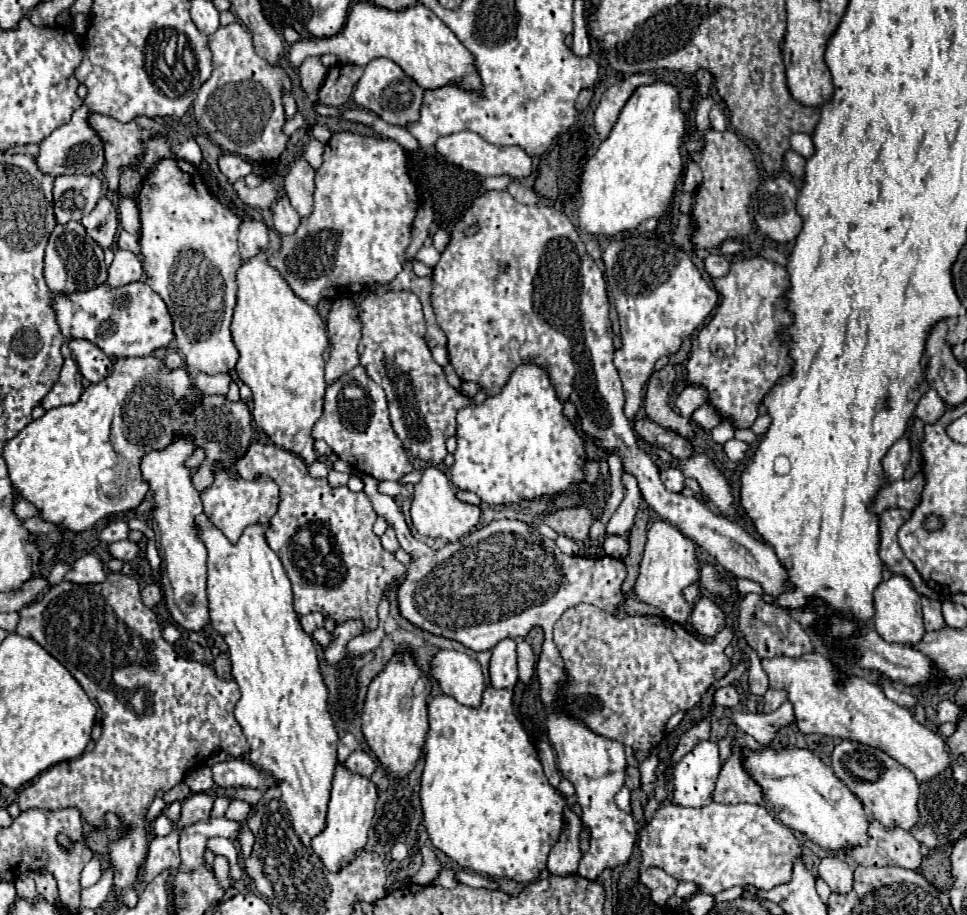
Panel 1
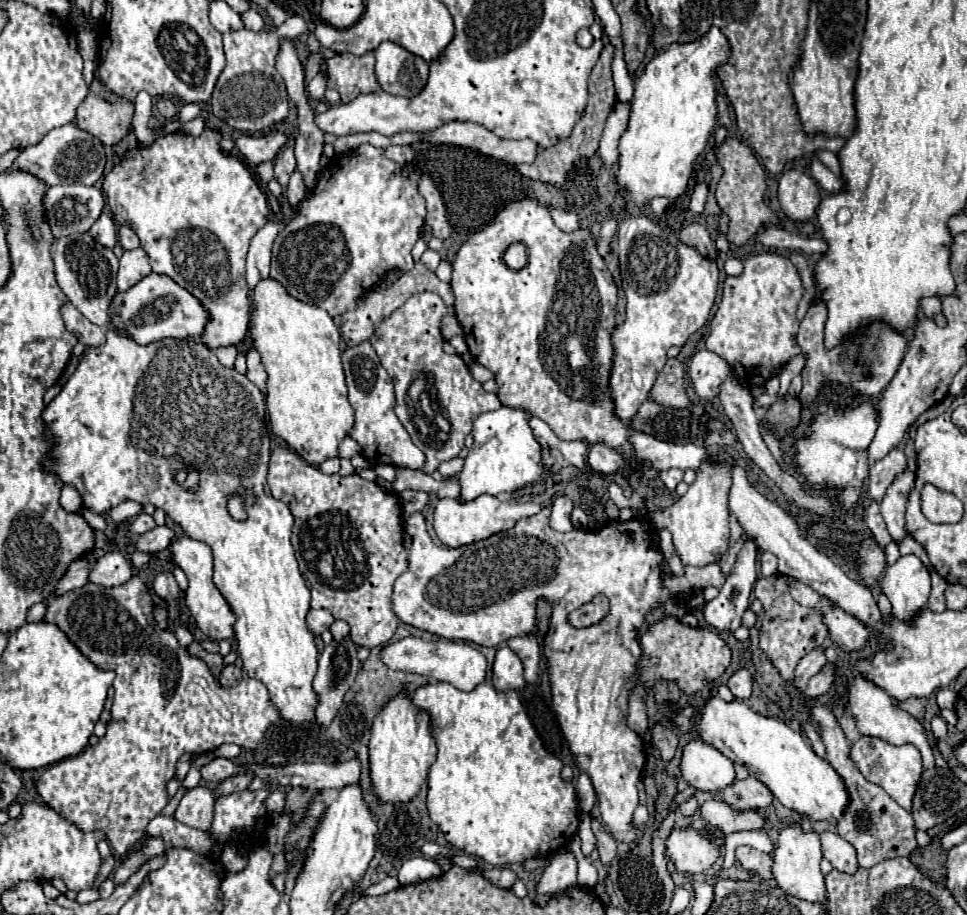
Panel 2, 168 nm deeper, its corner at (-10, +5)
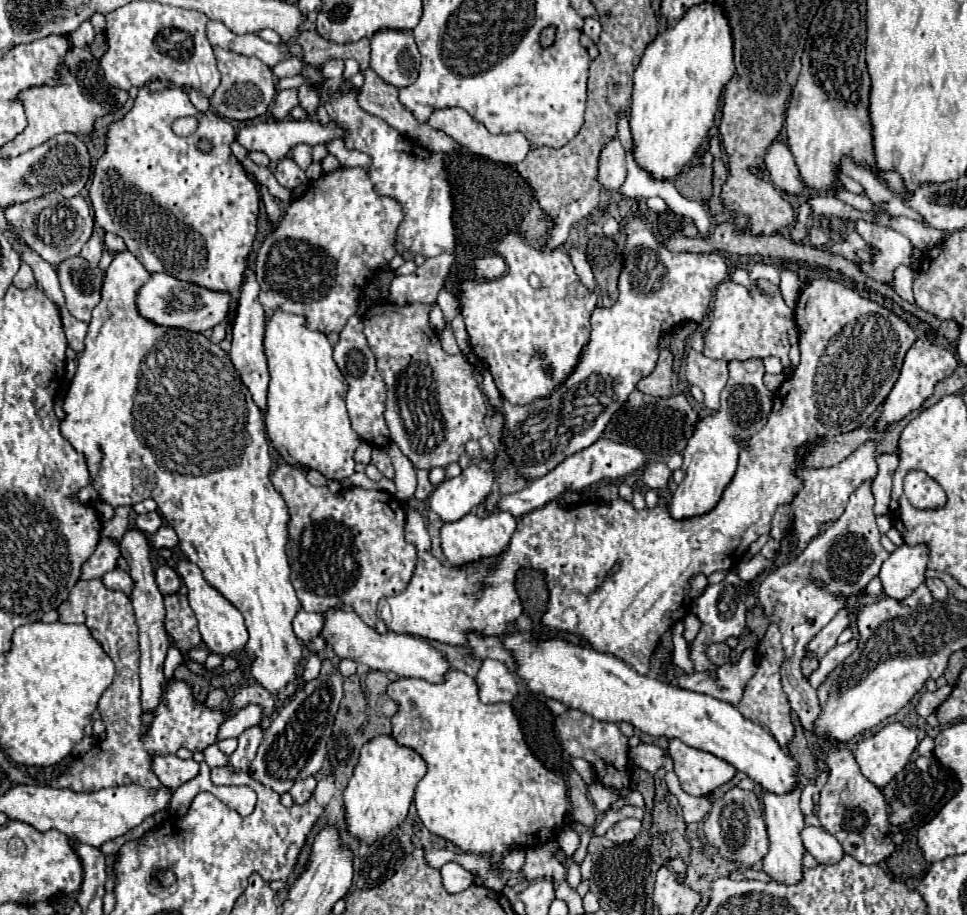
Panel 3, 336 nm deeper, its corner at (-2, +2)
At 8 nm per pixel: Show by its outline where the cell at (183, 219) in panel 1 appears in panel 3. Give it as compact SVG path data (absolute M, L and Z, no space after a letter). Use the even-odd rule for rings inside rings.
M140 88L134 106L124 120L110 124L106 136L106 154L98 160L90 186L90 200L98 226L102 226L104 232L122 236L130 252L132 244L136 244L134 254L150 274L166 272L178 280L192 282L208 290L226 292L232 298L230 312L234 312L238 304L242 274L256 238L256 220L260 208L256 184L248 178L230 150L230 142L234 138L236 134L232 124L214 112L200 114L190 104L186 90L164 88L160 92L150 92L148 88ZM184 116L200 118L196 132L188 138L180 138L172 132L172 122ZM200 138L210 138L212 152L198 152L196 140Z

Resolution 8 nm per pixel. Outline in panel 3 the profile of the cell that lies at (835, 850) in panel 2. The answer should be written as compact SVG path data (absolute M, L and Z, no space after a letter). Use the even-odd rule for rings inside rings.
M806 826L802 830L802 840L804 840L806 852L810 852L820 864L834 864L834 862L840 862L844 856L840 842L824 828Z

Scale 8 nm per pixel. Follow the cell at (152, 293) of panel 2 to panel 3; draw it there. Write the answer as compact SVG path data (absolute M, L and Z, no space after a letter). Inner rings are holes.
M152 274L150 280L142 286L142 290L138 290L138 314L142 314L142 318L158 326L182 328L200 334L212 330L216 324L226 320L228 304L230 304L228 294L212 292L190 282L180 282L168 274Z

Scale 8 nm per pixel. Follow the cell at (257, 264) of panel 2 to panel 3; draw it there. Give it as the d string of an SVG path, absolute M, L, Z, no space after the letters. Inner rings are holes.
M246 268L244 272L244 284L240 290L240 300L238 300L238 308L236 308L236 318L232 324L232 350L230 350L230 358L234 368L238 370L242 382L246 384L246 388L252 394L252 400L258 404L260 410L266 410L266 394L268 394L268 368L266 368L266 356L264 356L264 324L266 324L266 314L264 308L258 300L258 292L260 286L256 282L256 274L254 268Z

